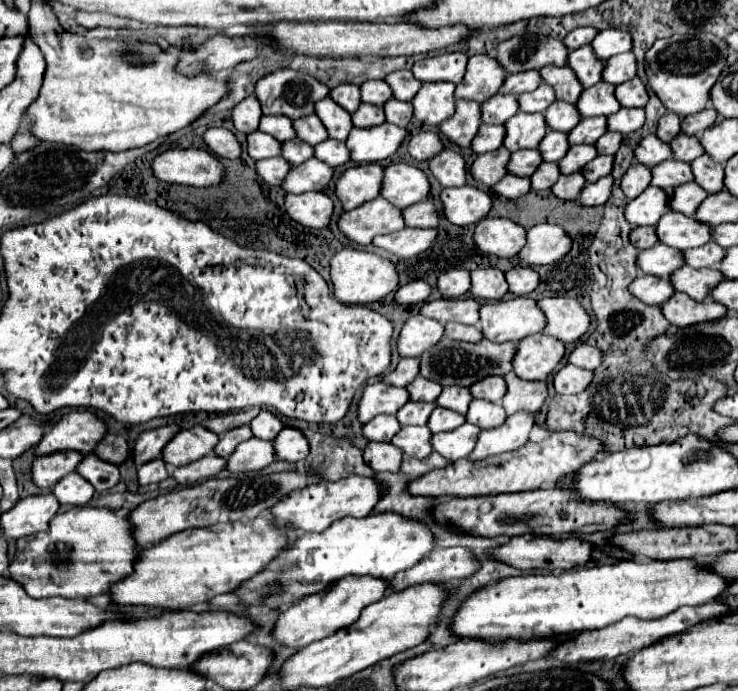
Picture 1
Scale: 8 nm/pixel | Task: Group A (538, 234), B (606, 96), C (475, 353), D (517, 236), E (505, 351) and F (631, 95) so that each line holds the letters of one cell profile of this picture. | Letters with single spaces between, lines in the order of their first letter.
A
B
C E
D
F

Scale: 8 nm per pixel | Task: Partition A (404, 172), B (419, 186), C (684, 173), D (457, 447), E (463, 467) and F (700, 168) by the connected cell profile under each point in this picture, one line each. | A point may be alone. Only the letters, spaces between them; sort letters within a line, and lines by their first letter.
A B
C
D
E
F

